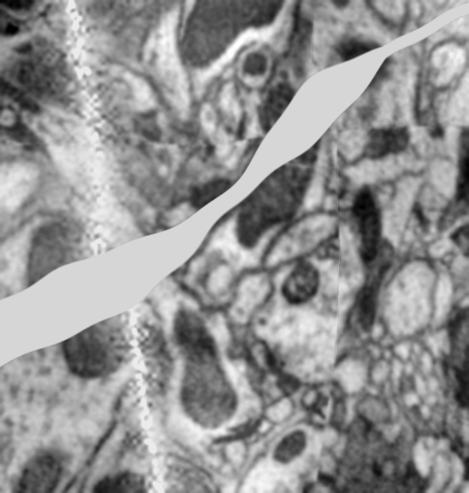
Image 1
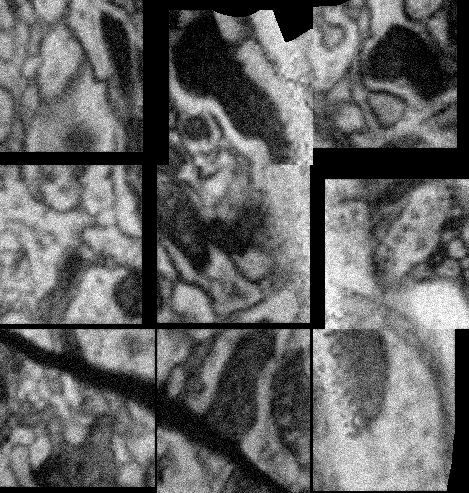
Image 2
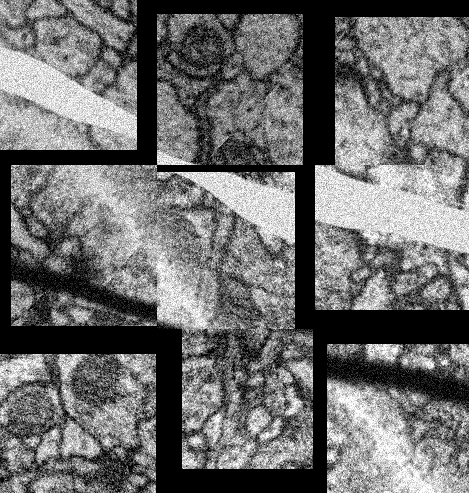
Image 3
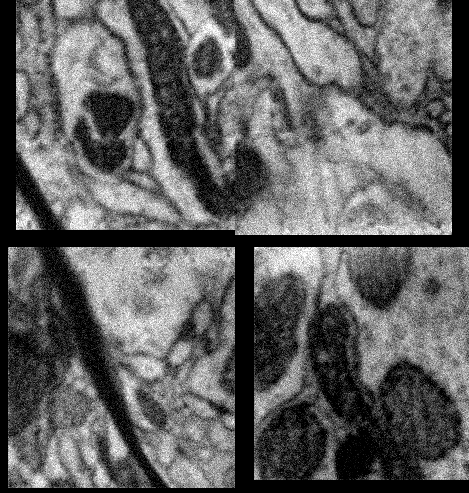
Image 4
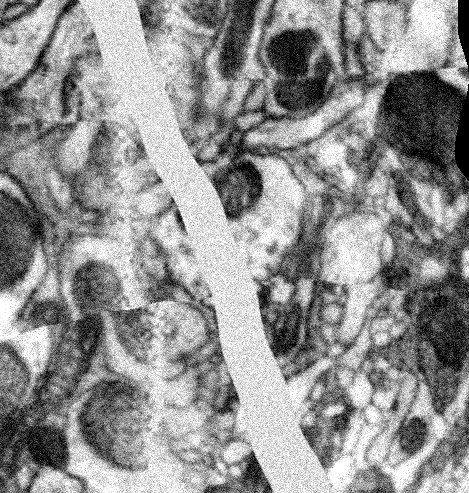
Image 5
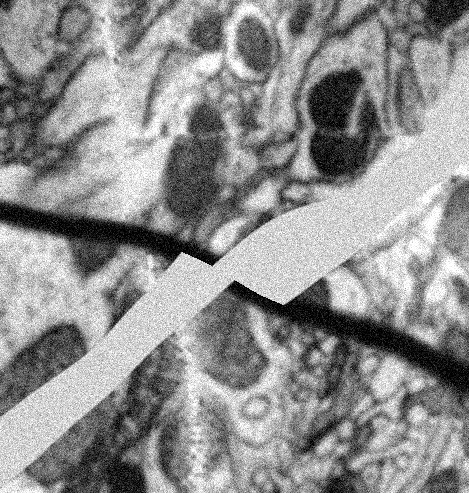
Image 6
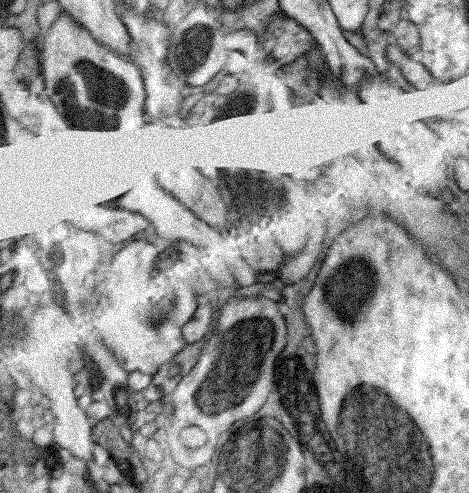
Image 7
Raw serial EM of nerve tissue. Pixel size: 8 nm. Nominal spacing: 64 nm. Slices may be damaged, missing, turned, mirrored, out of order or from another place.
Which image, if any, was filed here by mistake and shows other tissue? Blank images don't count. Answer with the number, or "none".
3

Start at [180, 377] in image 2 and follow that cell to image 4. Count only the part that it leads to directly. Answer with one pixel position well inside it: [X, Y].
[201, 319]

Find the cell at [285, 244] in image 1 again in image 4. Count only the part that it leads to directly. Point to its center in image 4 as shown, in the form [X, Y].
[125, 198]

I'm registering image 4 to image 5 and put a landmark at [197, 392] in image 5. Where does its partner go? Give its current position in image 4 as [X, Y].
[205, 443]

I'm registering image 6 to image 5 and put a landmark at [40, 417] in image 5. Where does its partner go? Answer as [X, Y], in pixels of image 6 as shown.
[120, 447]

